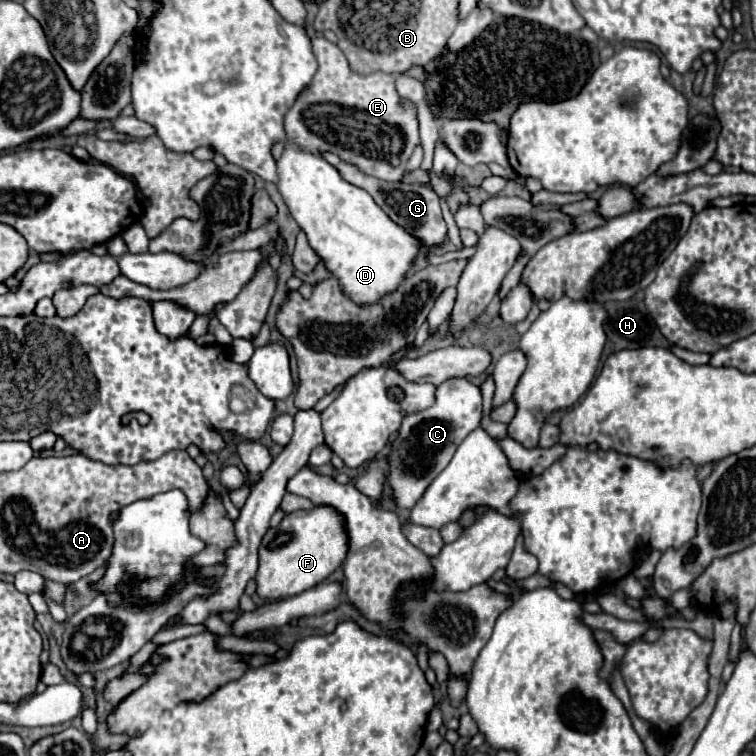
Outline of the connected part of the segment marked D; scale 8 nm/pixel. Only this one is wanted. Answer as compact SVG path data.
M285 144L283 156L277 160L277 172L277 188L289 212L351 302L373 306L383 294L391 294L403 282L421 250L421 242L395 224L365 190L345 182L321 156L291 144Z

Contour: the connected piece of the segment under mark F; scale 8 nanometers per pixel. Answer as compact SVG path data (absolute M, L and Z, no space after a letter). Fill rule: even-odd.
M315 506L315 510L295 510L295 514L287 514L277 528L269 528L263 536L261 548L259 548L259 570L257 570L257 594L261 598L279 600L297 596L303 590L309 590L311 586L317 586L321 580L325 580L333 570L337 570L349 550L349 538L345 528L345 518L335 510L333 506Z

